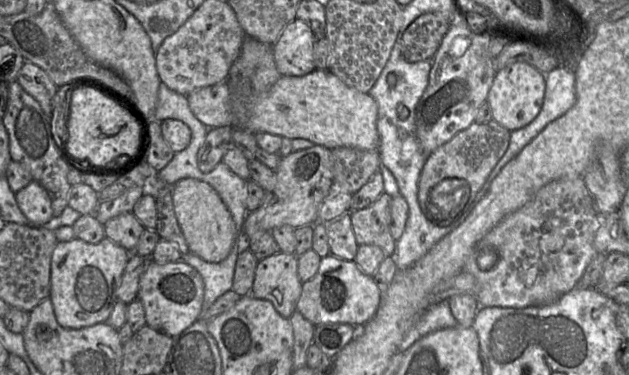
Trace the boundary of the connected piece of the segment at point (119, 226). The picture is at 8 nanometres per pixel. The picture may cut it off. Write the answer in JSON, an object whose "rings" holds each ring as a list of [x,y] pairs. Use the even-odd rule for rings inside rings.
{"rings":[[[124,212],[104,224],[105,236],[129,252],[134,252],[144,226],[132,212]]]}

